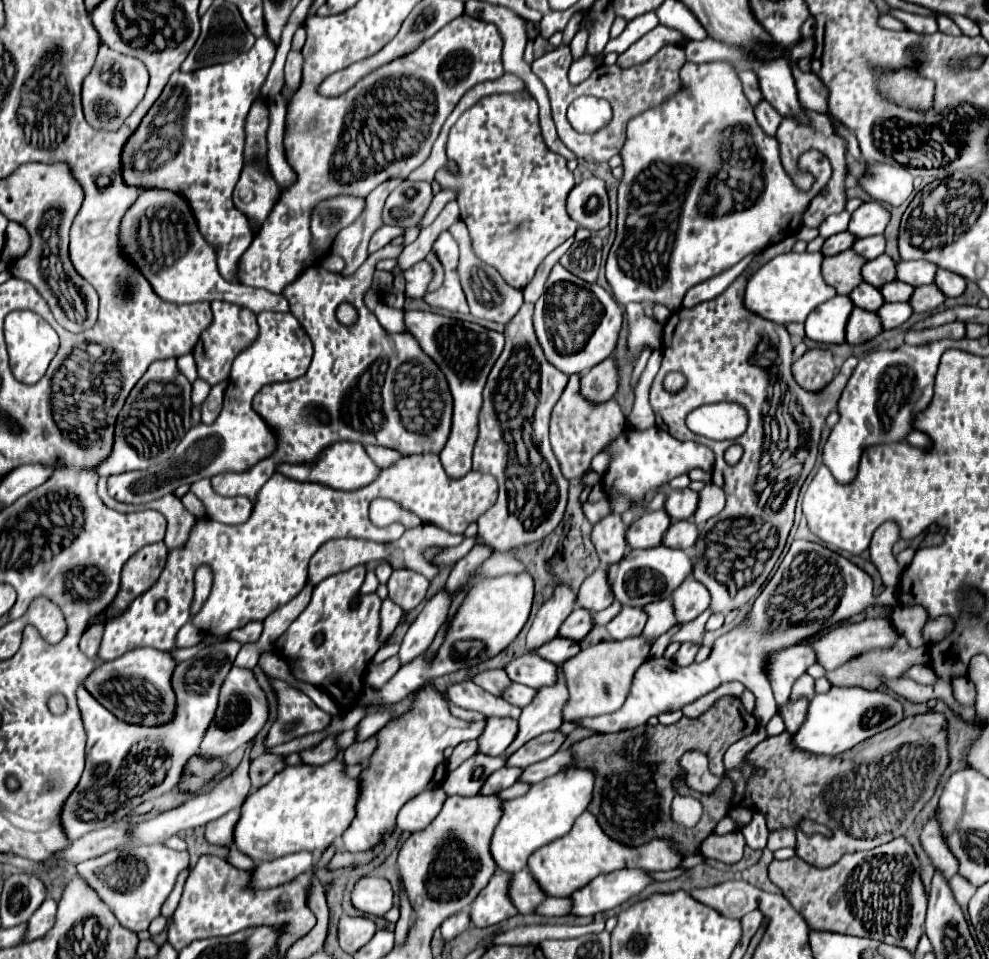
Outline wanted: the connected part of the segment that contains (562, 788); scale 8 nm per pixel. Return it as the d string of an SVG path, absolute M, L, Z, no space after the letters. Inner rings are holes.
M568 770L566 774L556 774L538 784L514 800L502 804L502 818L490 840L490 854L496 862L498 872L518 872L526 866L526 860L540 846L562 838L572 828L572 822L588 808L592 798L592 770Z

